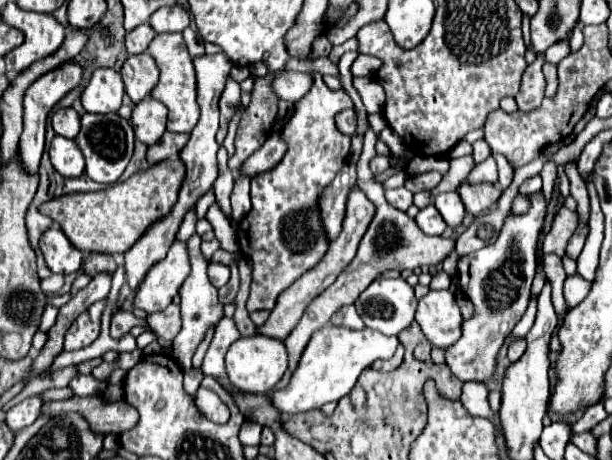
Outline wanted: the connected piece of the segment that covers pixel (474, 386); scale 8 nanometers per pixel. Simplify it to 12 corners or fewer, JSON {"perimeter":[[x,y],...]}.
{"perimeter":[[480,381],[462,387],[460,403],[472,417],[490,419],[504,437],[498,413],[490,409]]}

